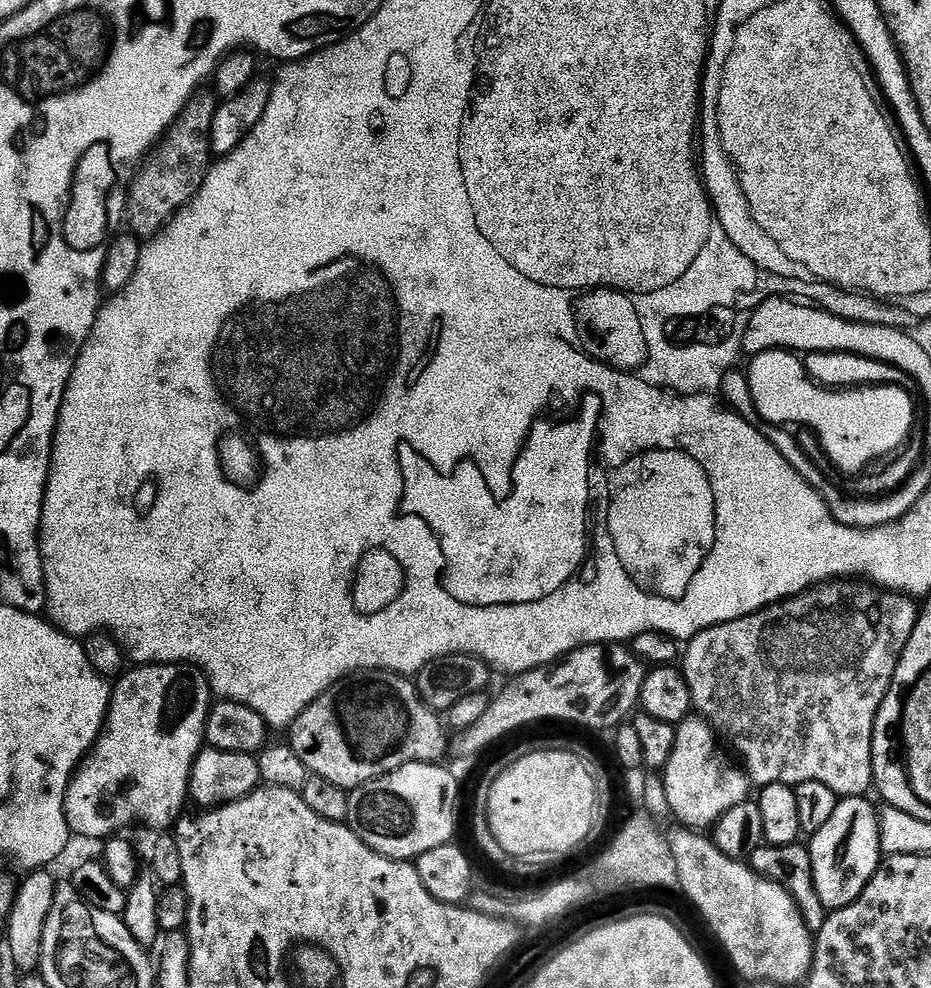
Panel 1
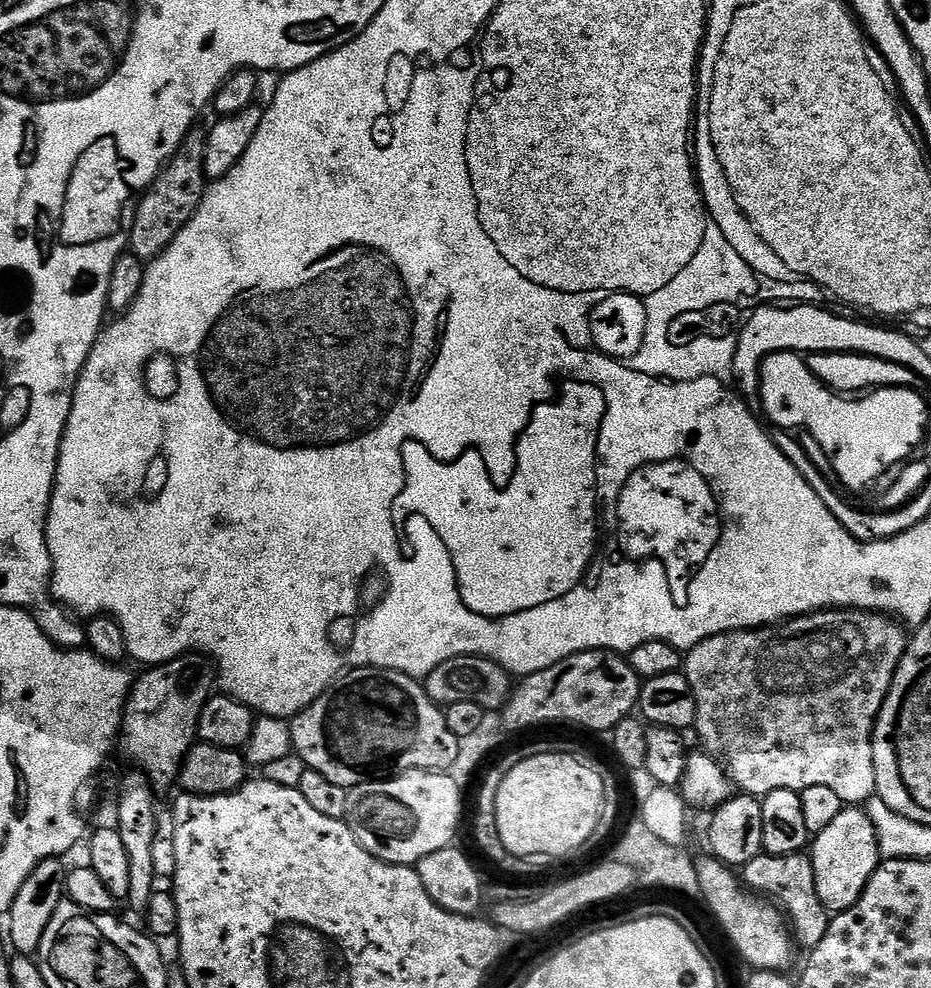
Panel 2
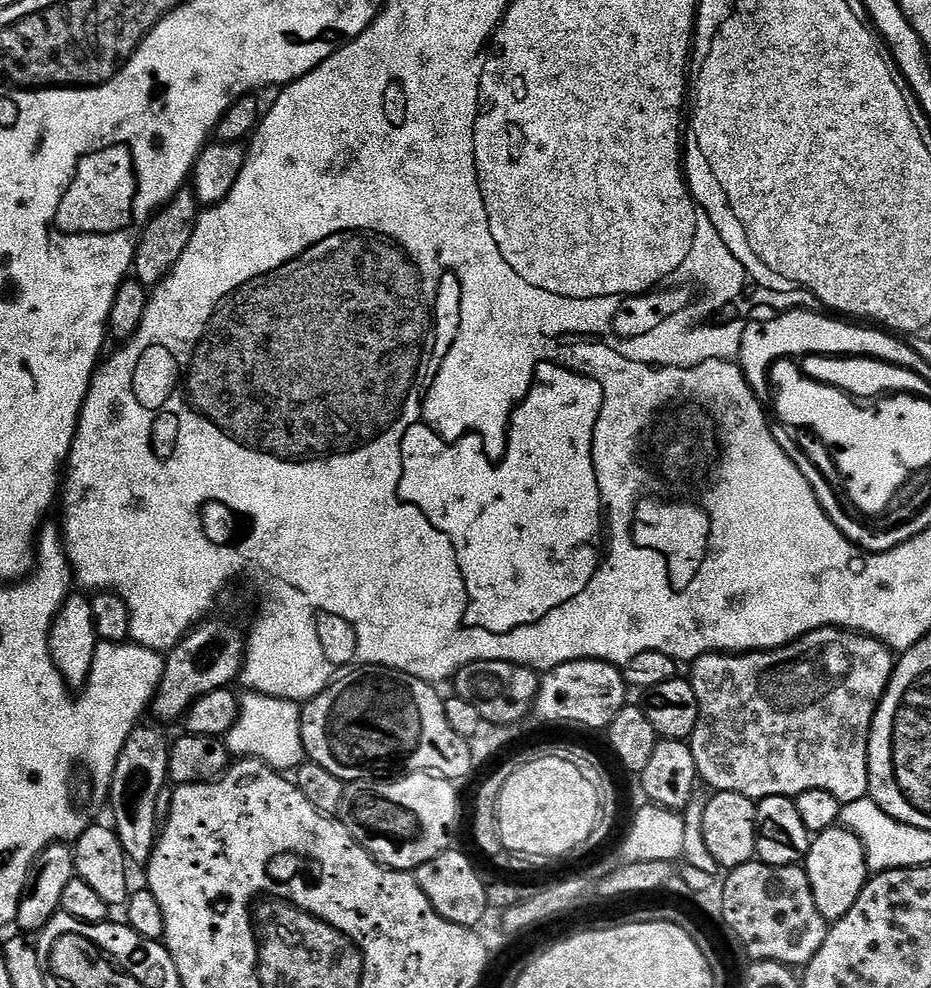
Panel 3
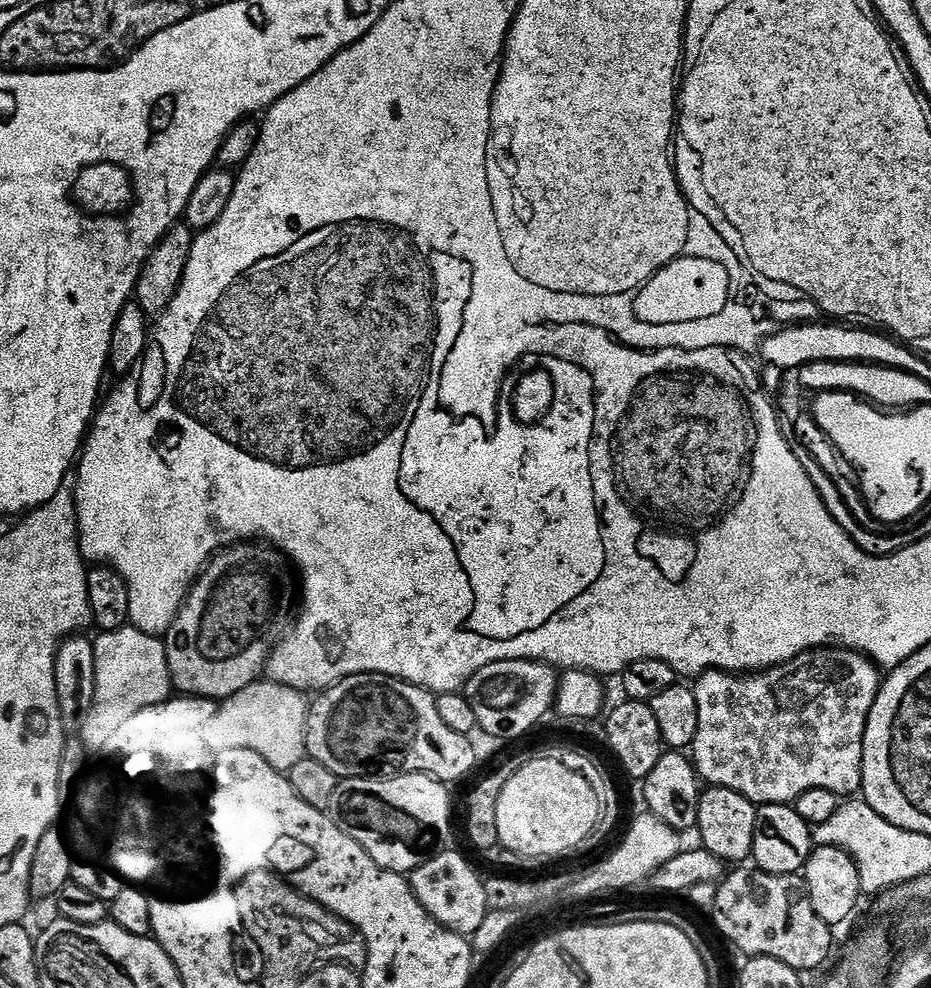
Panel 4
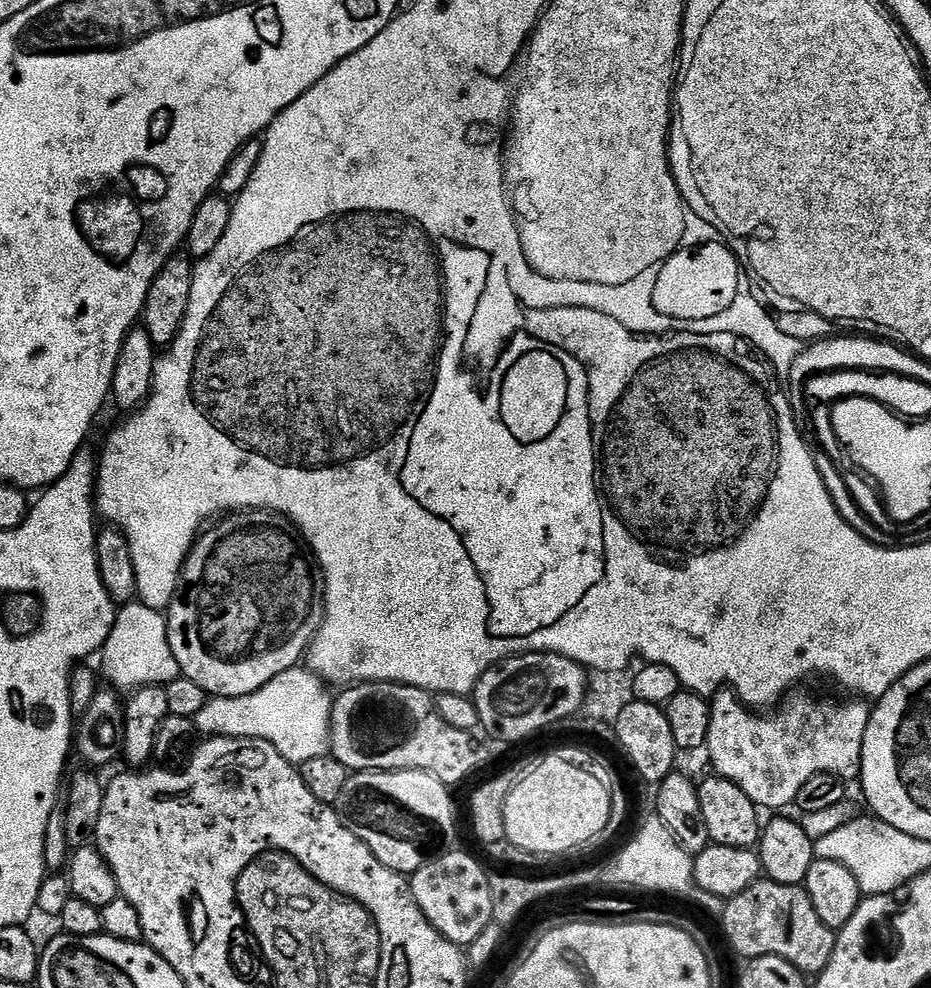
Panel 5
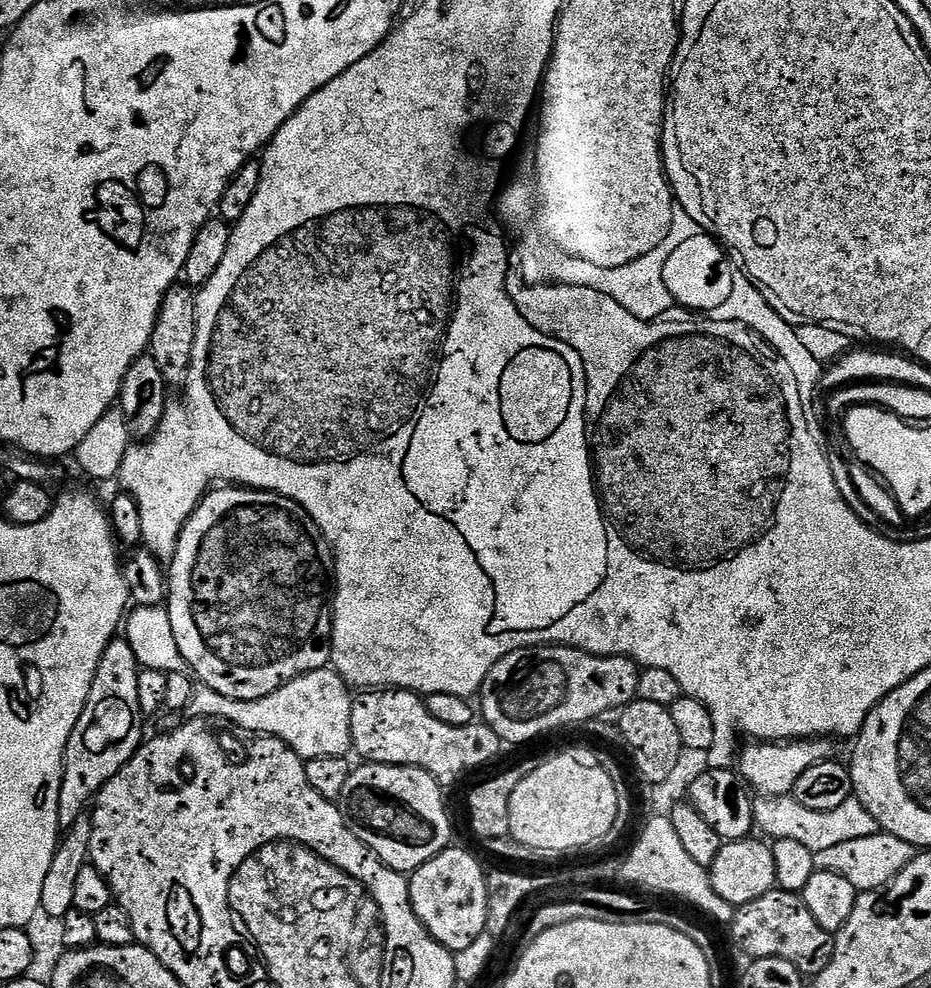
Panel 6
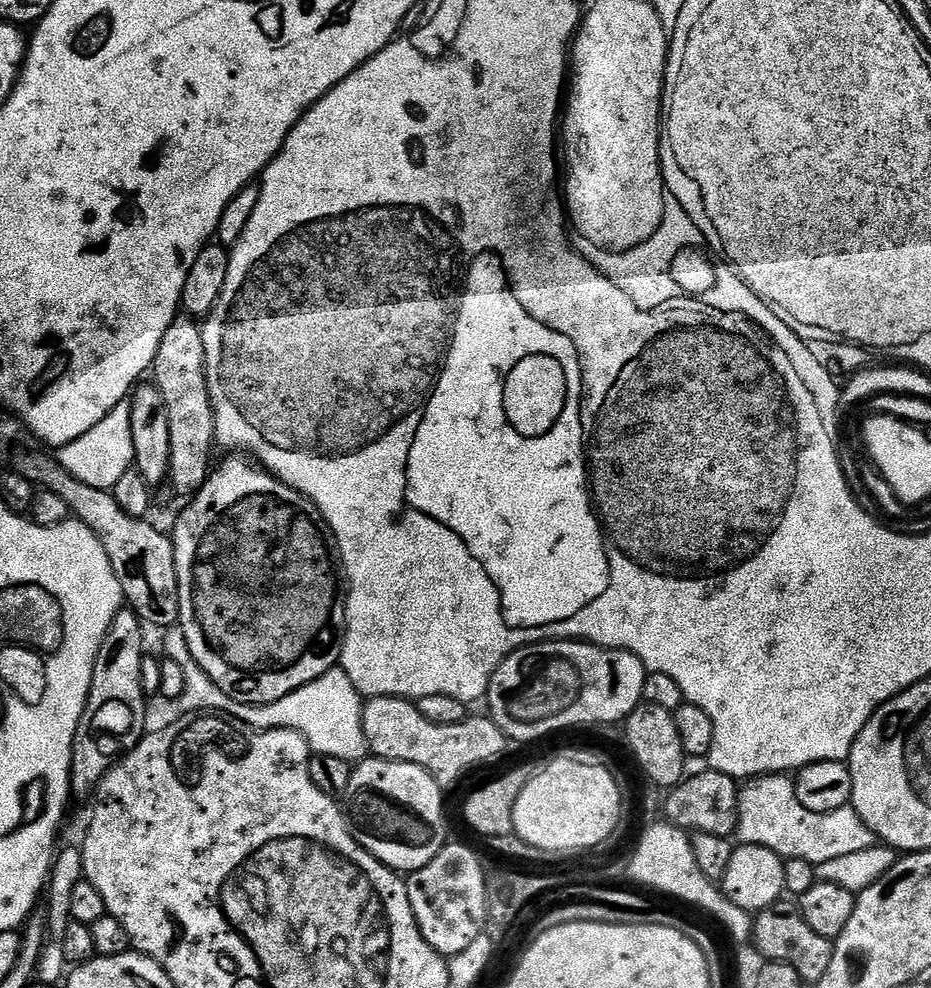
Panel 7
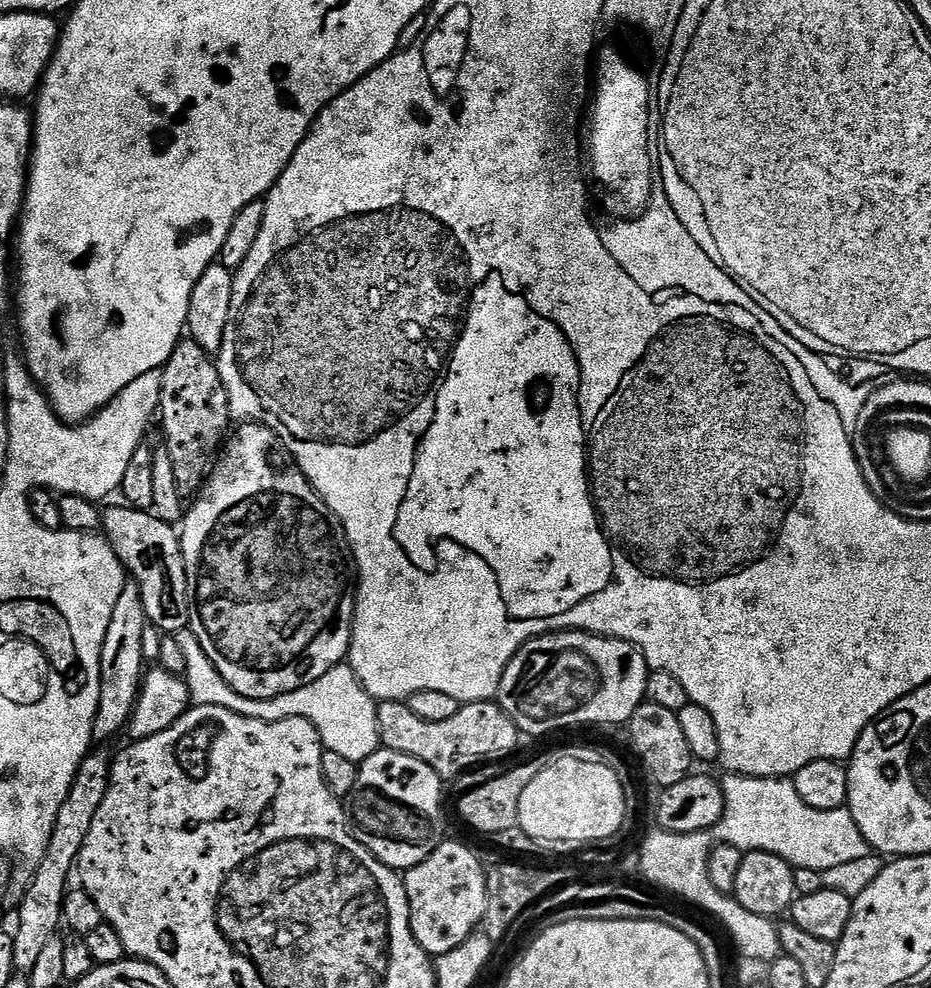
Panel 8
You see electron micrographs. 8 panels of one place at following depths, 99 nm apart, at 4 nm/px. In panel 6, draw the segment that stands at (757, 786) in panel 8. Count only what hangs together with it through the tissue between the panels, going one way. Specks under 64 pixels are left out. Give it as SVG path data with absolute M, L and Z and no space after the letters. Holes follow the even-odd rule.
M791 795L766 796L757 799L754 804L754 824L757 829L772 835L773 841L793 840L802 842L812 853L818 850L830 850L830 846L839 846L842 842L854 842L854 838L866 838L881 831L879 822L855 798L842 802L838 810L819 812L806 810Z

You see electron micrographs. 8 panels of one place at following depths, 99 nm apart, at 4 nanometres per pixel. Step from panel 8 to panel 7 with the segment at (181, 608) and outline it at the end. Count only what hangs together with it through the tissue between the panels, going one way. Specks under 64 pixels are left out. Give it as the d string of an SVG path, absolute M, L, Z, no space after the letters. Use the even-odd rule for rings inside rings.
M22 450L13 458L12 464L13 471L35 487L65 499L71 515L98 537L122 586L125 601L145 625L169 628L179 623L176 555L167 533L161 534L147 519L128 516L111 491L79 482L53 455L50 457L42 452Z

